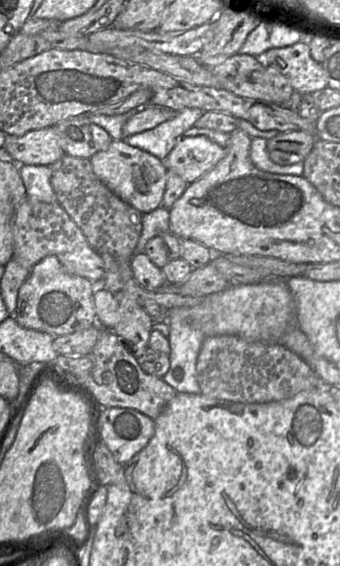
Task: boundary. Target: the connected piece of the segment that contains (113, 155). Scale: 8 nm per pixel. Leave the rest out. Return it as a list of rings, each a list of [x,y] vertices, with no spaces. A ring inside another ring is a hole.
[[[124,139],[113,140],[106,150],[97,152],[90,160],[96,176],[120,199],[141,213],[149,213],[162,205],[168,180],[165,161],[129,145]]]

